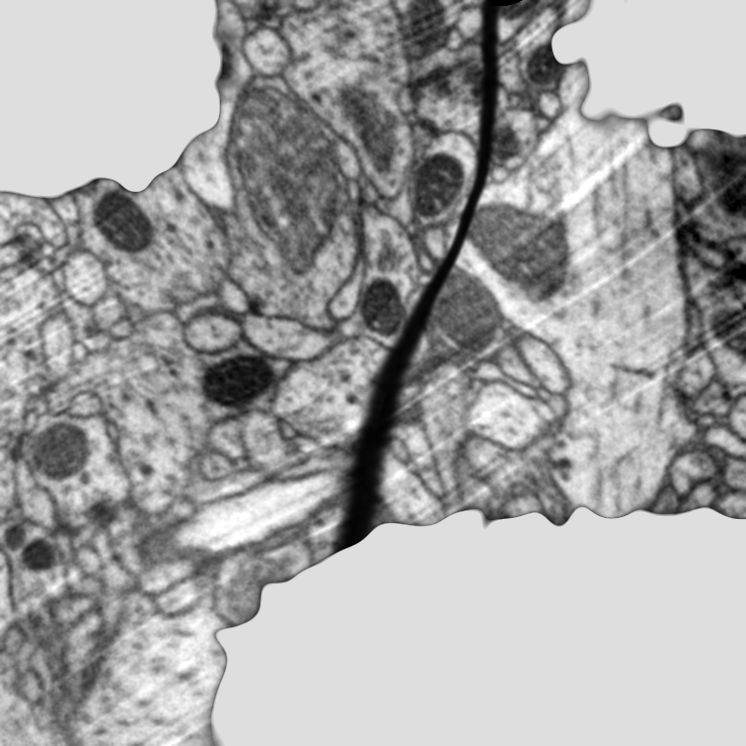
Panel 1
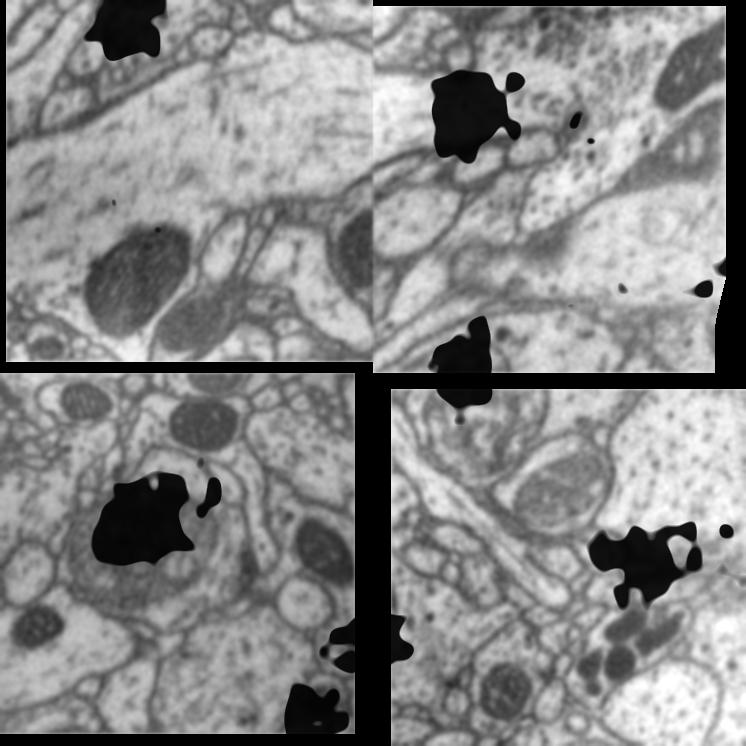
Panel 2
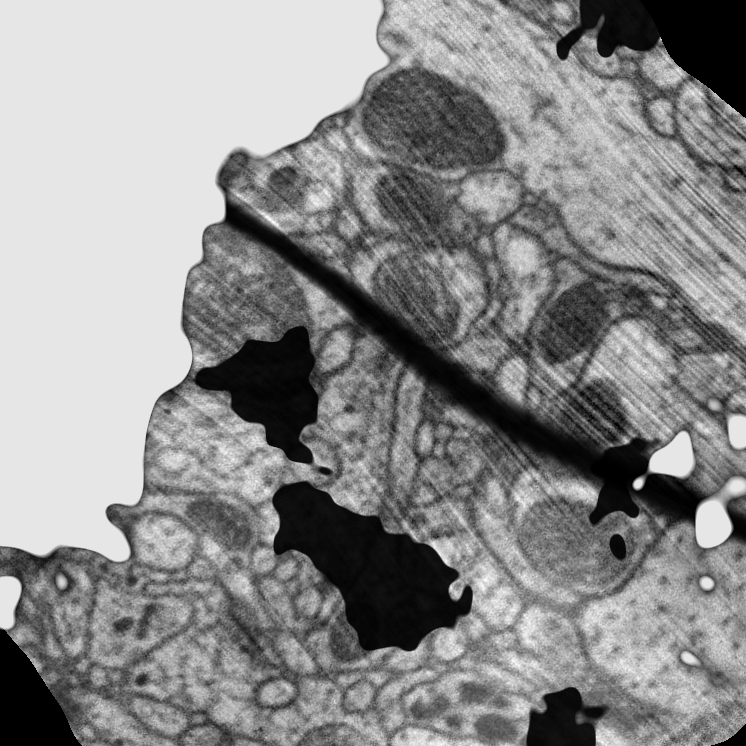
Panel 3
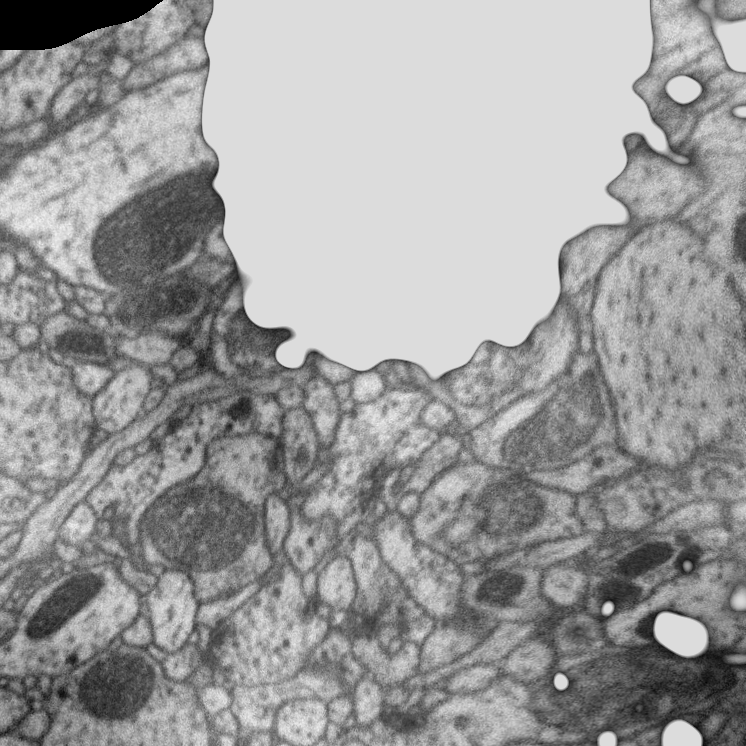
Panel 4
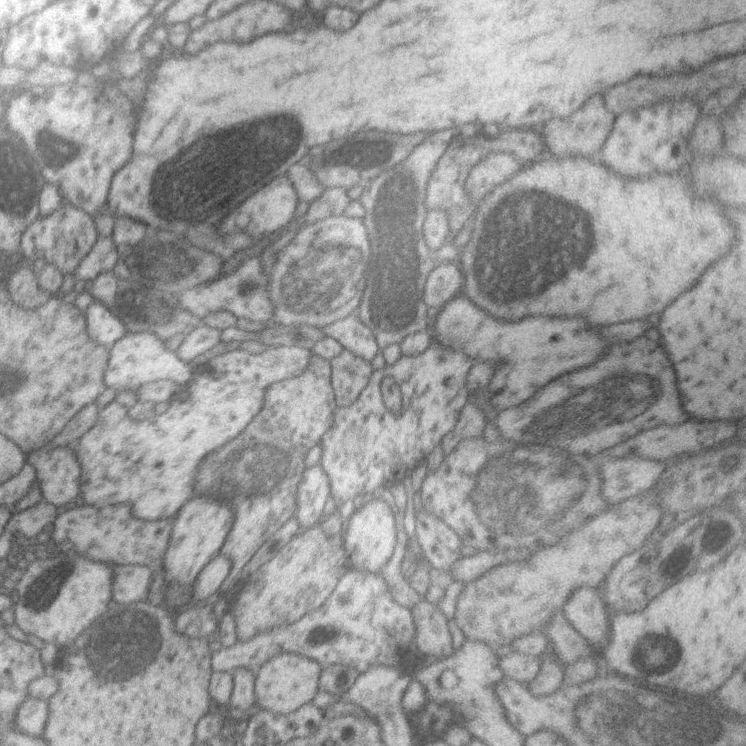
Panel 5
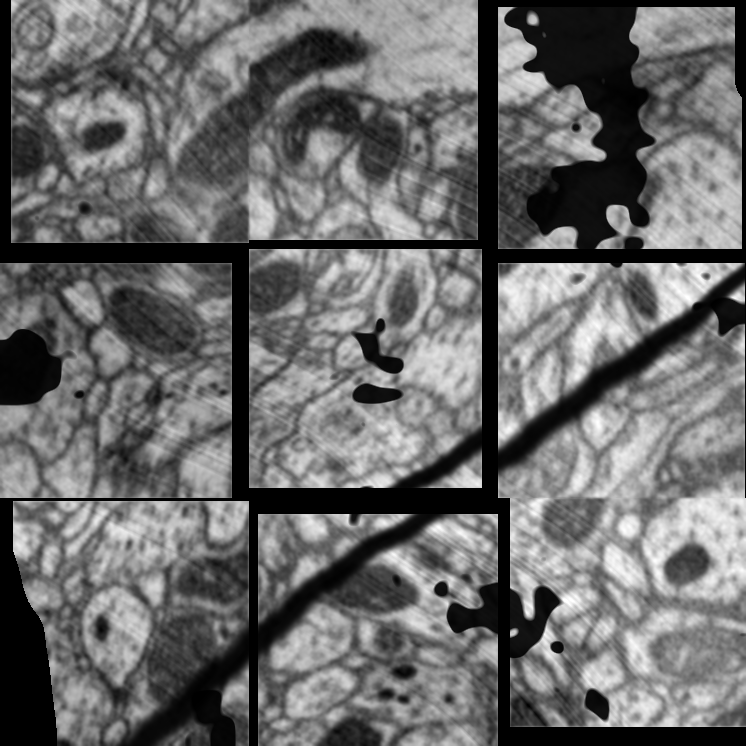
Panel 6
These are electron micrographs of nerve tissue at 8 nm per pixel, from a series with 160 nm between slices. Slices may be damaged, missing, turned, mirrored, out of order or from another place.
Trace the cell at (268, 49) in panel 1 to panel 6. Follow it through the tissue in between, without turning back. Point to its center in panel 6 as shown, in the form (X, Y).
(73, 479)

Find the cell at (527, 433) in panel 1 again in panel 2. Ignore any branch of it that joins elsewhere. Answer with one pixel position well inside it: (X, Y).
(288, 257)

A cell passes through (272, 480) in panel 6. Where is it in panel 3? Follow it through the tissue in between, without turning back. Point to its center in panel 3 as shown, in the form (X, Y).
(336, 349)

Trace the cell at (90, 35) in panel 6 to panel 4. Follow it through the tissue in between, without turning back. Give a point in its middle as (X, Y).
(24, 94)

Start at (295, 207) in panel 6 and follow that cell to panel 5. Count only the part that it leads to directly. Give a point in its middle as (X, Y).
(332, 202)

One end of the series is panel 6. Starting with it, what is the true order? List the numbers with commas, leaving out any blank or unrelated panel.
6, 5, 4, 3, 2, 1

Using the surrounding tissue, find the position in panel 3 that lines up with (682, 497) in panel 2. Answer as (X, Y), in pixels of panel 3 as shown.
(651, 667)

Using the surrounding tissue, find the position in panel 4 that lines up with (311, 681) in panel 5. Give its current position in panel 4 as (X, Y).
(313, 720)

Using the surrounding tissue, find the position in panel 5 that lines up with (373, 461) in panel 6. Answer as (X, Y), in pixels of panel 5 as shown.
(373, 482)

